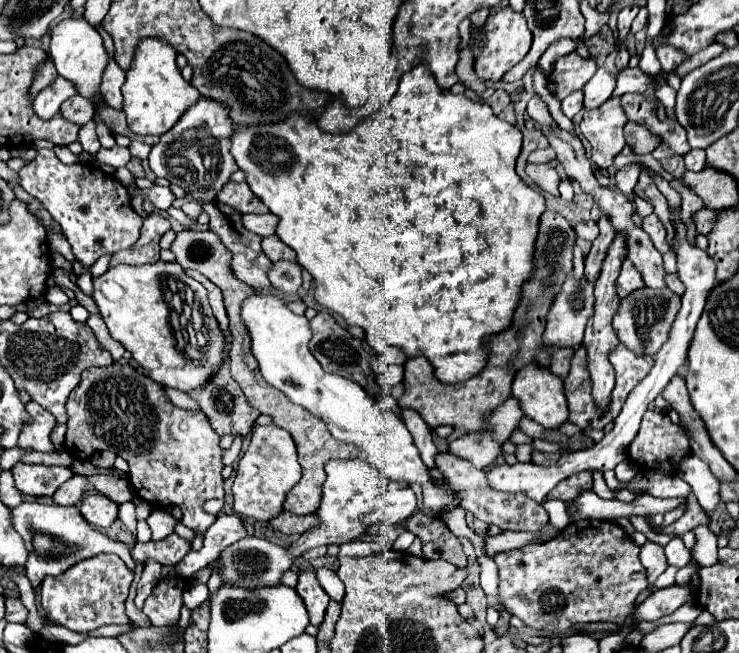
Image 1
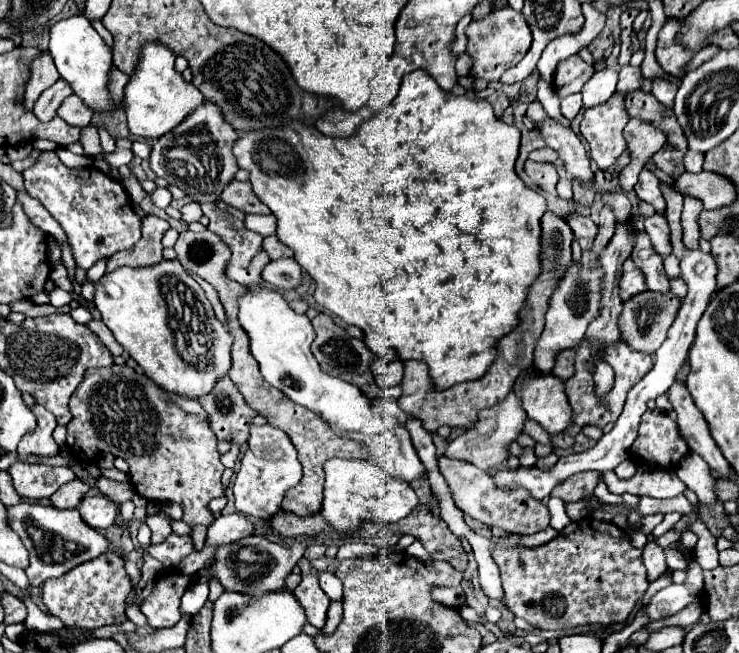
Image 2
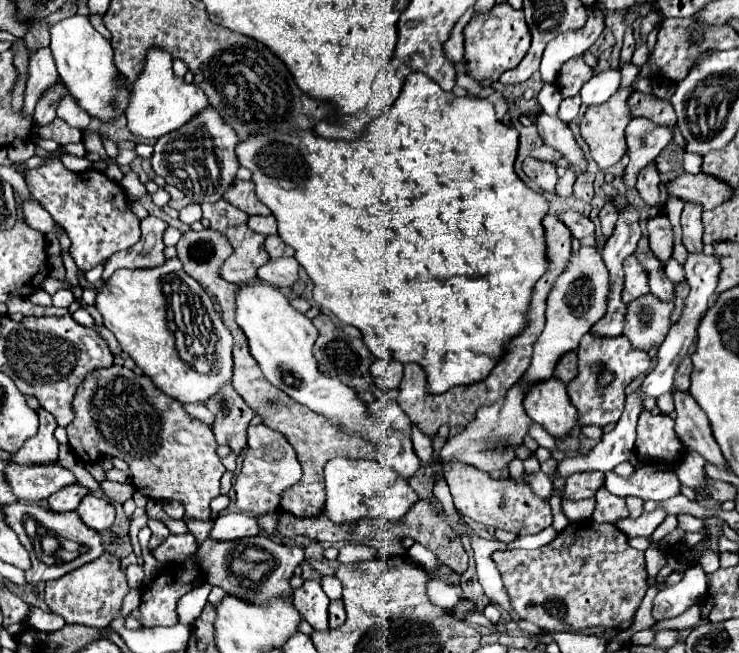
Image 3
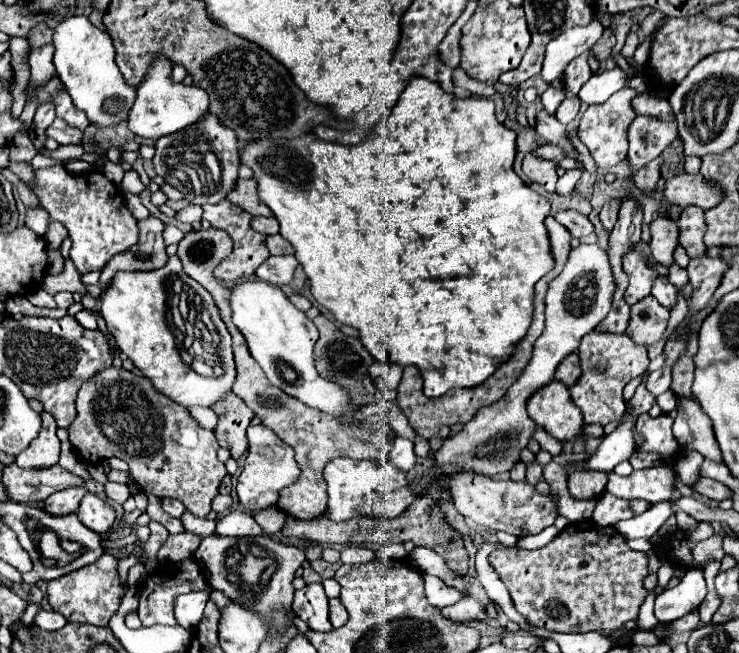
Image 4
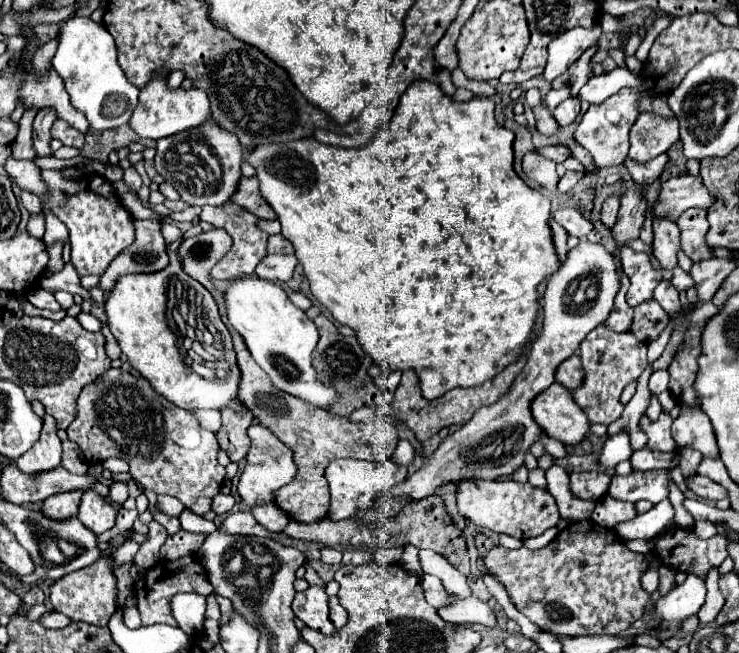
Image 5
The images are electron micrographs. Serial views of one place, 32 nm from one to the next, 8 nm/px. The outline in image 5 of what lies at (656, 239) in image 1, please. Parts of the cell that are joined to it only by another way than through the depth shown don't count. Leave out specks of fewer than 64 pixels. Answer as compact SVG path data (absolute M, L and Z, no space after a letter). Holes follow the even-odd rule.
M654 220L652 254L662 268L674 270L678 266L676 254L680 252L680 228L670 220Z

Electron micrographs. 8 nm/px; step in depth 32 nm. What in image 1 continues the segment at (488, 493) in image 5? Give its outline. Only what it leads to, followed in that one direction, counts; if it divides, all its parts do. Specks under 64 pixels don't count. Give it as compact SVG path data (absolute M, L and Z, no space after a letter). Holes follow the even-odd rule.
M444 452L444 454L436 456L436 466L444 474L450 488L456 494L460 494L460 508L464 508L466 512L472 512L478 520L482 520L486 524L494 524L502 530L524 530L524 532L536 532L548 524L548 514L542 504L528 498L524 492L510 494L510 492L498 492L498 490L490 488L486 472L474 468L468 460L460 460L460 458Z

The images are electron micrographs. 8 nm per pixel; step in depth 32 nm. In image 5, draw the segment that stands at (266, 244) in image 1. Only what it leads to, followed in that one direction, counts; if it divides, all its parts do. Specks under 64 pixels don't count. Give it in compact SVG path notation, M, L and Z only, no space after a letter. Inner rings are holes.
M282 234L268 238L268 254L292 254L292 252L294 252L292 244Z

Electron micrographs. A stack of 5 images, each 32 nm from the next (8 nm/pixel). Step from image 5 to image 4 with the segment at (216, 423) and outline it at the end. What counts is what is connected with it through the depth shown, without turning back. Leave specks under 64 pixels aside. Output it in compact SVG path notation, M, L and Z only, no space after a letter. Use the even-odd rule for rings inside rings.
M196 406L196 408L188 408L188 410L190 410L190 414L192 414L204 428L216 430L218 414L216 414L214 410L210 410L210 408L200 408L200 406Z

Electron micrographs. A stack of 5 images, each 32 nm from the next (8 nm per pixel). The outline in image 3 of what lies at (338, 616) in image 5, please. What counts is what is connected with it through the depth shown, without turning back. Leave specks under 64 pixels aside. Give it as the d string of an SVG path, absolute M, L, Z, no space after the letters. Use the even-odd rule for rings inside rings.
M342 600L330 601L330 630L338 628L346 620L346 610L342 606Z

